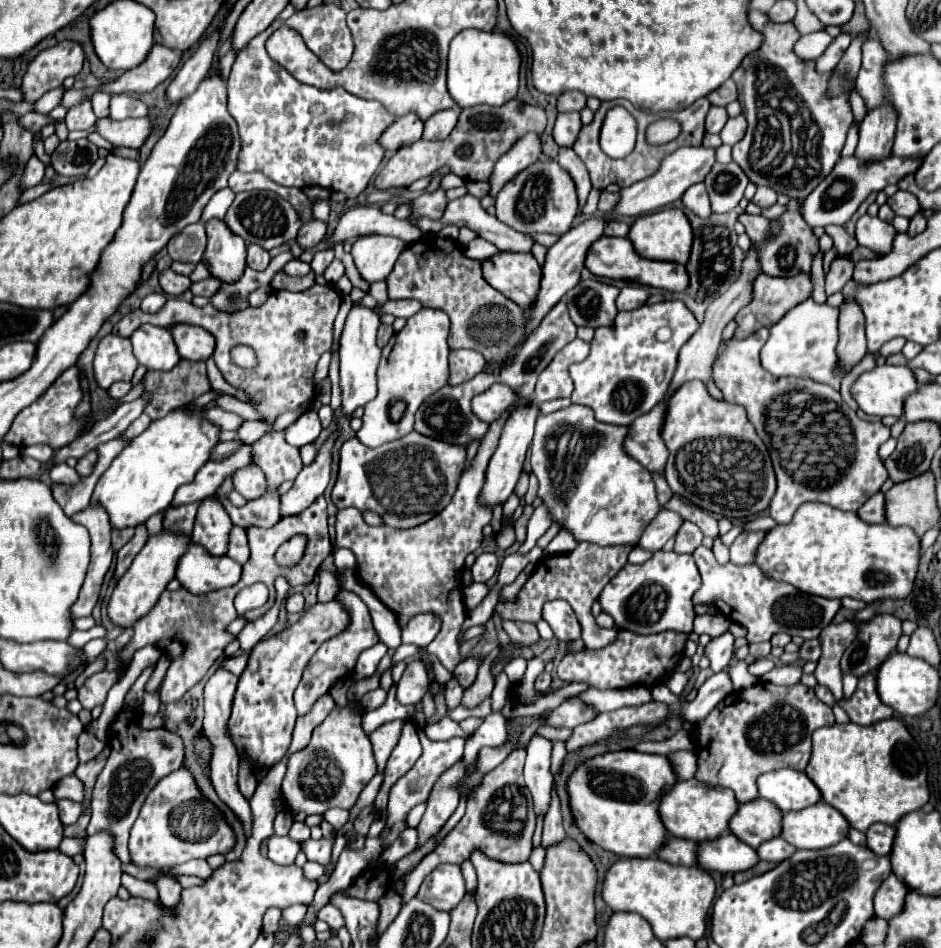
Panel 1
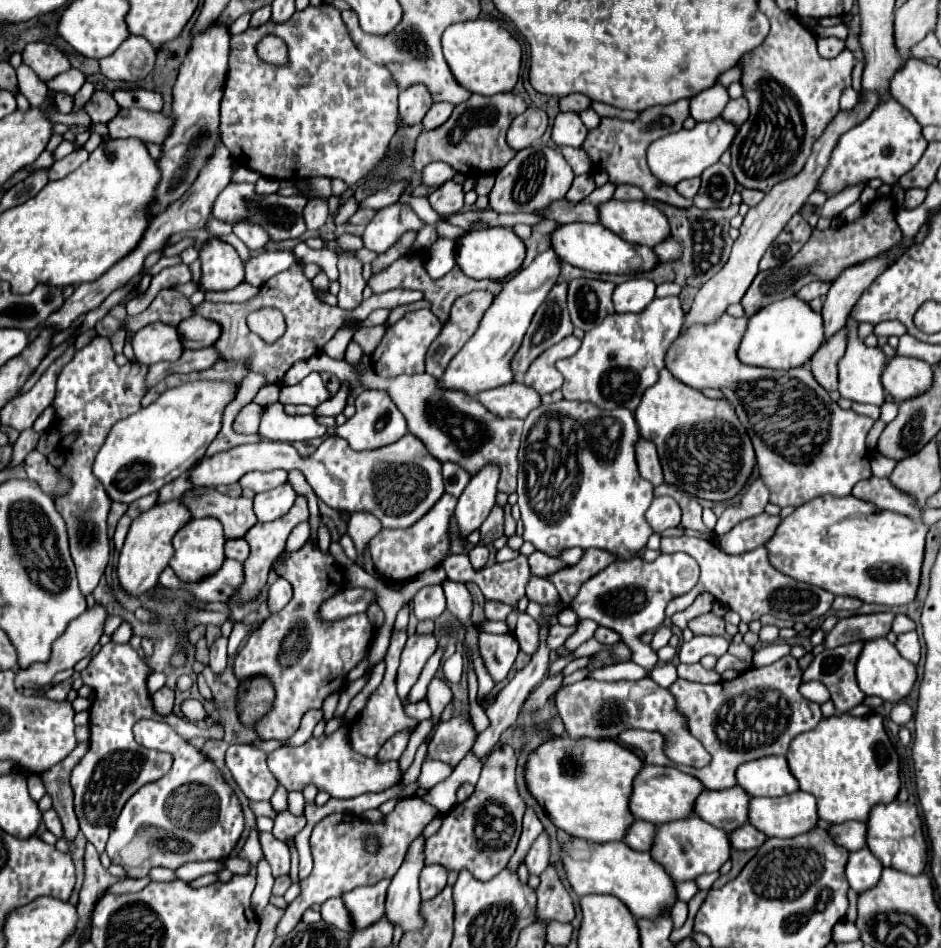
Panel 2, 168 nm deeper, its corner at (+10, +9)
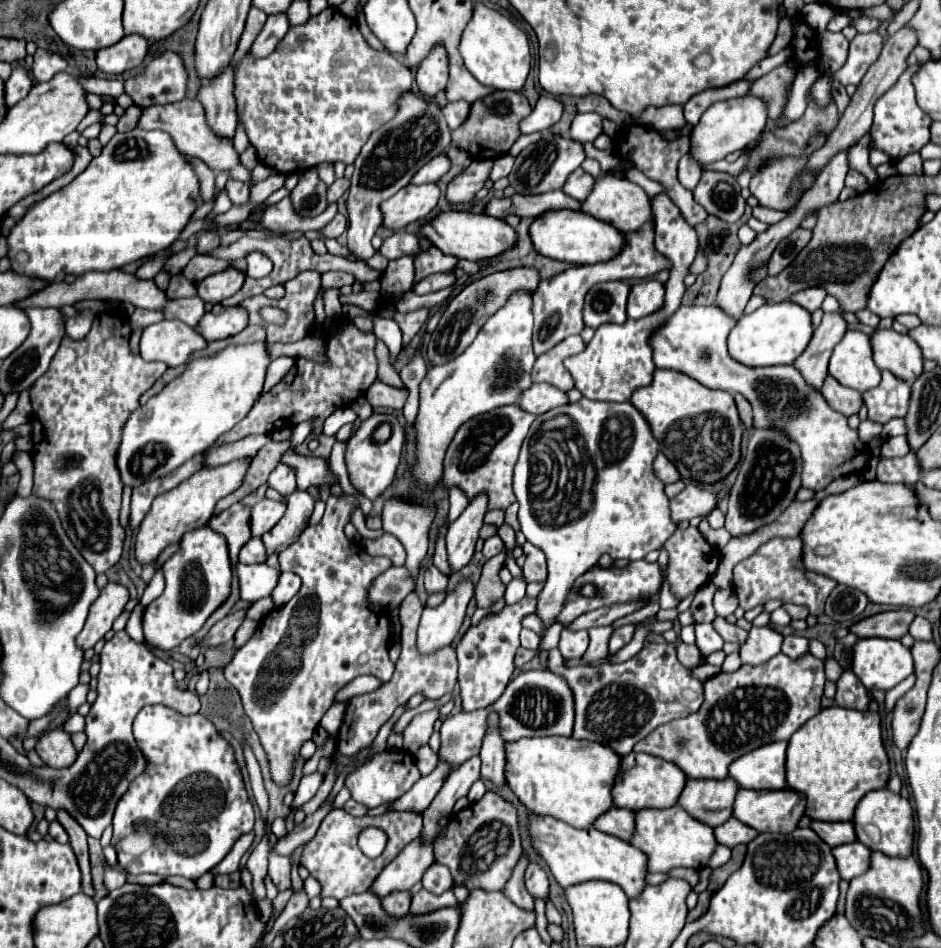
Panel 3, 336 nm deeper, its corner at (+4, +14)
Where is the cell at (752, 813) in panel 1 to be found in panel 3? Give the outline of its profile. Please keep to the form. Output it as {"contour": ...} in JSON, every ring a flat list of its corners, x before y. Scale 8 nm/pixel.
{"contour":[[730,777,722,781,688,781,678,803,694,819,718,827,732,817,738,789,738,783]]}

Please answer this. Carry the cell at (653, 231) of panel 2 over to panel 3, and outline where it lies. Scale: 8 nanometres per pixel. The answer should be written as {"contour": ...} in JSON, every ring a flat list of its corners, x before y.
{"contour":[[604,175,596,181,592,193,582,203,582,211,600,221,610,223,612,227,616,227,618,231,624,231,624,233,642,227,644,221,654,221,654,215,650,209,650,199,648,199,646,191,640,189,638,185,630,183,624,177,612,177,612,175]]}

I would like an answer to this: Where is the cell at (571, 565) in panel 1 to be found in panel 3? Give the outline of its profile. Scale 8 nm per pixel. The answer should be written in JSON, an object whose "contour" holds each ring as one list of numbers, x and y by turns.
{"contour":[[622,625,618,629,614,629,614,633,610,635,610,641,608,641,608,653,616,653,620,647,624,647,626,643,630,643,632,635,634,635,634,625]]}

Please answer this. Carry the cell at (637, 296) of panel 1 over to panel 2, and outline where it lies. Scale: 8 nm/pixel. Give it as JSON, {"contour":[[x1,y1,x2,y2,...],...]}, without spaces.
{"contour":[[634,278,624,284,618,284,614,290,614,308,616,312,642,312,654,300,656,284,646,278]]}

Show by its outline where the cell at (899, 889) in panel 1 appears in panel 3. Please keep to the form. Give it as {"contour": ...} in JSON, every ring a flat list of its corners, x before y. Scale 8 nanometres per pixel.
{"contour":[[860,841,834,847,832,851,834,851,836,863,838,863,840,877,846,881,866,873,866,869,870,867,870,853,872,851,866,849,866,845,862,845]]}

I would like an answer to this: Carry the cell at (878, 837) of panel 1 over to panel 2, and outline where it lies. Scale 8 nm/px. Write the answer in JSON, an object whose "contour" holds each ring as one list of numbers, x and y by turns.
{"contour":[[842,822,842,824,832,824,828,828,828,836,842,848,846,850,860,850,864,848,864,838,866,838,866,824,864,822]]}

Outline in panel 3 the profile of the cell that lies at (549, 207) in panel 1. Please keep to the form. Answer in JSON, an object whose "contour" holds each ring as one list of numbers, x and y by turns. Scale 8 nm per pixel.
{"contour":[[544,133,544,137,534,143,528,145,524,151,520,151,520,155,516,157,514,169,508,175,510,187,514,187,516,193,520,195,540,195,546,191,556,191,562,189,562,185,566,183,566,177,580,167,580,163,586,159,582,143,572,141,570,137,556,137,552,133]]}

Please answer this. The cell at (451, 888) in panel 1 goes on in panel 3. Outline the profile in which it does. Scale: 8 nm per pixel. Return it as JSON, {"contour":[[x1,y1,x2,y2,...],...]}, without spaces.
{"contour":[[434,863,434,865,430,865,430,869,426,869,426,873,422,877,422,887,428,889,430,893,434,893,434,895,444,893,452,885,454,885,454,881,452,881,450,871,446,869,446,865]]}

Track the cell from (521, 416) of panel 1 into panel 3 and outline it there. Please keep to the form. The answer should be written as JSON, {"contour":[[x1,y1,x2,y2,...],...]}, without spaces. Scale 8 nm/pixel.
{"contour":[[478,493,478,497,474,497,468,503,462,515,448,525,446,547,452,571,464,567,472,559,478,531,484,523,486,513,488,513,488,497,484,493]]}

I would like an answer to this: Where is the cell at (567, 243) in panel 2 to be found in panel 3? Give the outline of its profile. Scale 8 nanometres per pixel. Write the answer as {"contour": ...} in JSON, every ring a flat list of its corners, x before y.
{"contour":[[548,211,540,215,532,227,530,227,530,237,534,243,534,249,540,255,566,261,566,263,576,263,576,265,592,265,592,263,602,263,614,259,626,243,624,233,618,233,612,225,606,225,588,213,582,211]]}

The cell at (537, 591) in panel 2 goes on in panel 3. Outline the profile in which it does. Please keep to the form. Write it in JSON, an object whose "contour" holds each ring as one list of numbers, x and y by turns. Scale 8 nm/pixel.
{"contour":[[524,543,524,555,526,555,526,563,524,563,524,577,528,583,532,581,546,581,546,557,544,553,530,545,530,543]]}

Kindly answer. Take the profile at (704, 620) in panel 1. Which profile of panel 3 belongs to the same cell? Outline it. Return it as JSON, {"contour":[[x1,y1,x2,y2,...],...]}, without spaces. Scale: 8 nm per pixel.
{"contour":[[716,617,714,621,712,621,712,625,714,625,714,629,722,635,722,639,724,641,734,641,734,643,744,643,746,641,746,637,748,637,748,633,744,631,744,629,740,629,738,625,732,625,732,623,728,623,726,619,722,619,722,617]]}

